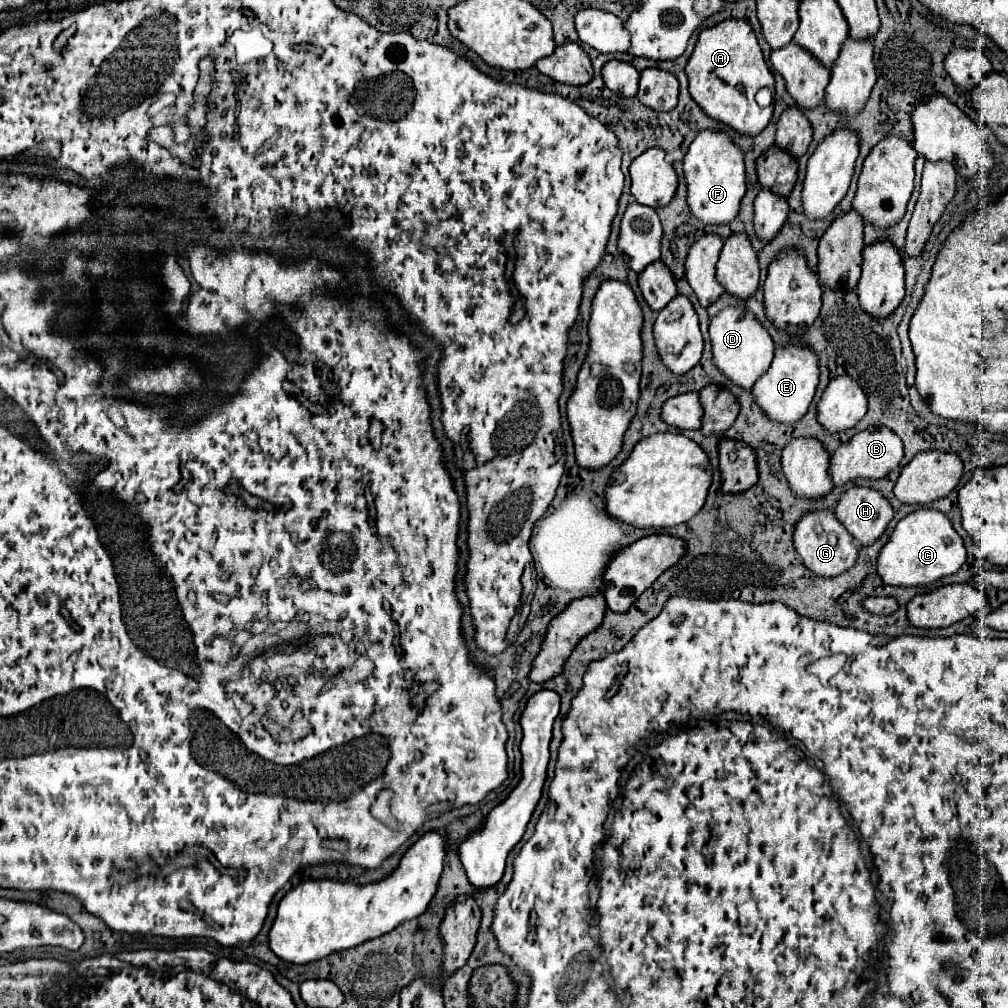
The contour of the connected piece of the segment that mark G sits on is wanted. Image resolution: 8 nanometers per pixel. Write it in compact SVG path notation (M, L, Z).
M814 510L802 514L794 526L794 548L804 560L804 566L818 576L838 576L850 570L858 558L858 544L838 522L834 510Z

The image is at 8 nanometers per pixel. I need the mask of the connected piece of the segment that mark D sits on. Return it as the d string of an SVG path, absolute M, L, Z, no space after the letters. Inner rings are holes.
M728 306L720 310L710 322L710 338L712 338L714 364L722 370L724 376L728 376L738 386L748 390L768 370L770 360L774 358L774 342L770 334L762 328L756 316L744 306Z

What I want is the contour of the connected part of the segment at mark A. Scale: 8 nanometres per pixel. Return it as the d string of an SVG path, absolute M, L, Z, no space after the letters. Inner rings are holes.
M728 18L712 28L702 30L688 60L686 74L692 98L710 118L724 122L748 136L756 136L768 126L772 118L772 106L758 106L754 96L764 86L774 88L774 76L768 70L756 34L746 20Z

